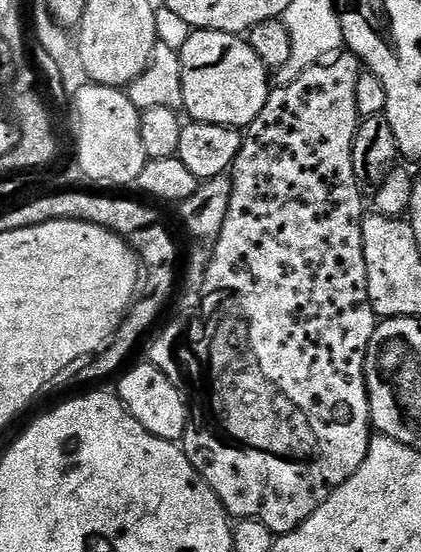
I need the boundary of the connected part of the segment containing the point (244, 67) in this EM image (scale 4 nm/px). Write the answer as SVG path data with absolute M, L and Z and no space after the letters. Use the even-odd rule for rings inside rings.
M199 29L190 32L179 52L183 63L184 112L190 113L192 120L247 127L263 111L271 92L271 73L244 36Z

